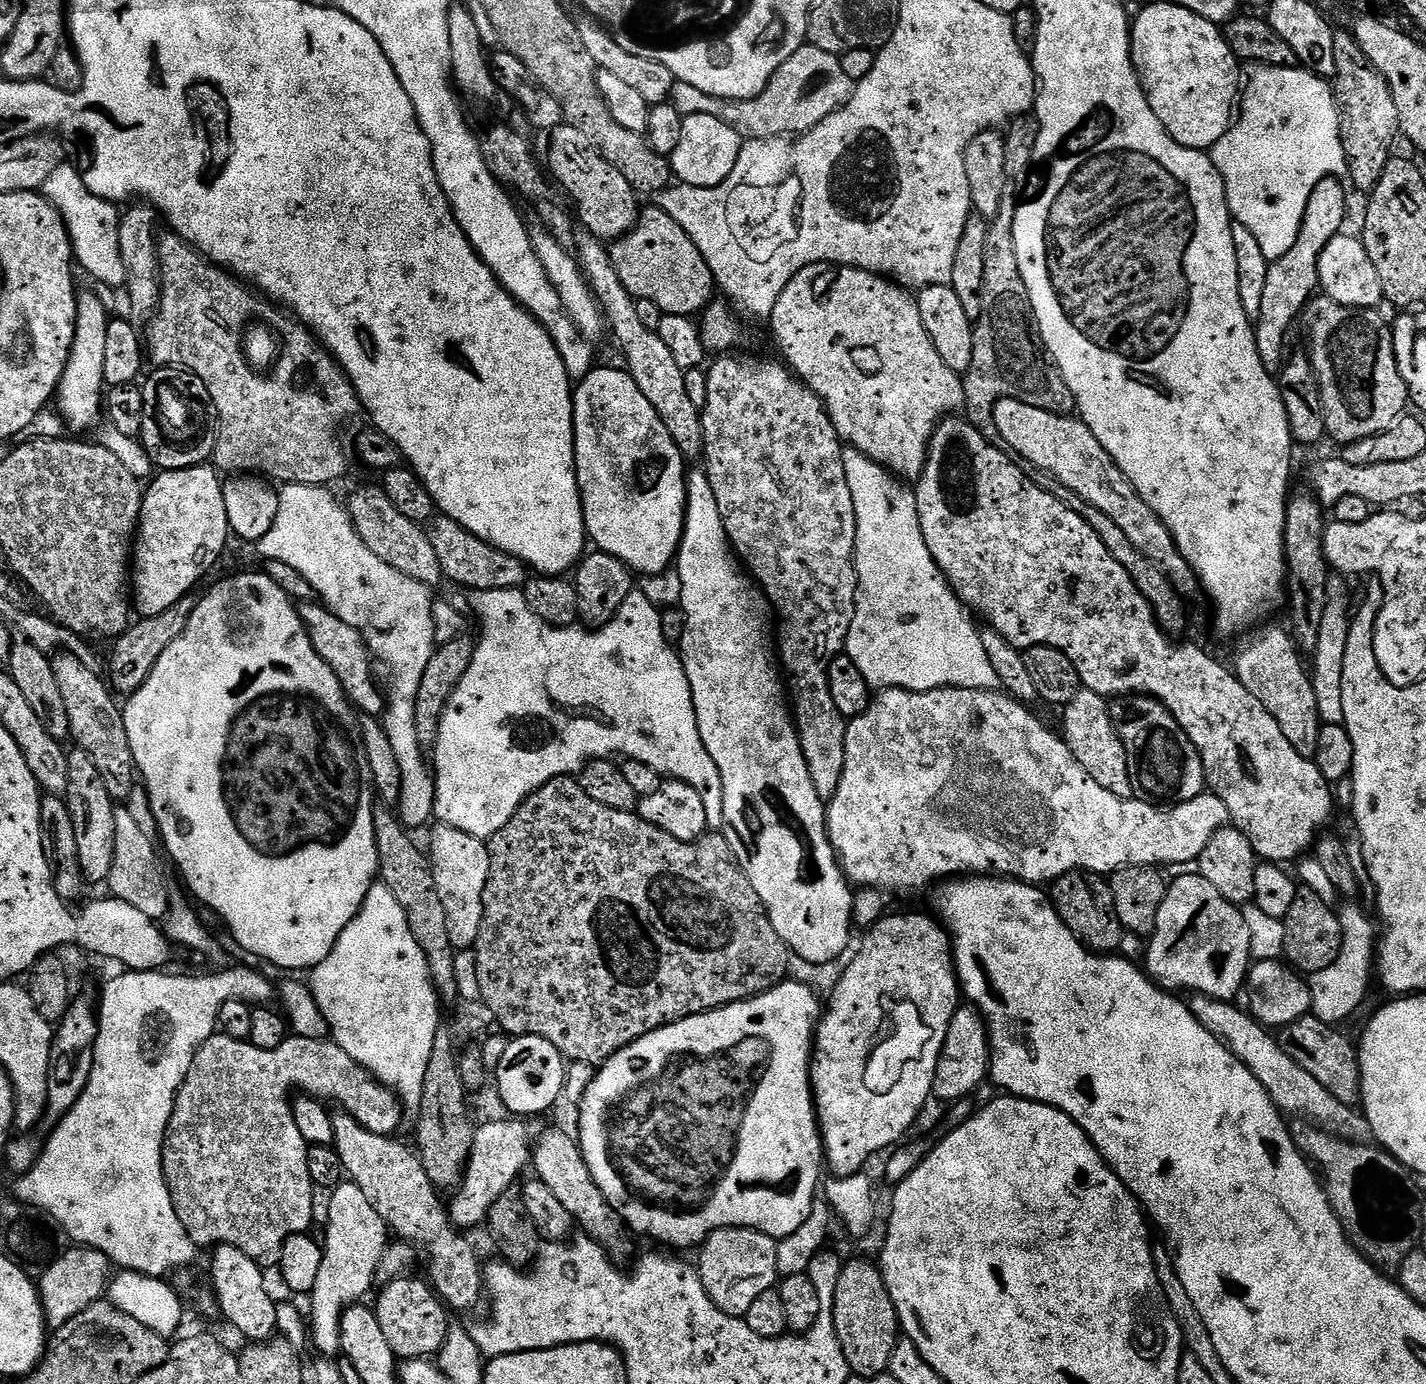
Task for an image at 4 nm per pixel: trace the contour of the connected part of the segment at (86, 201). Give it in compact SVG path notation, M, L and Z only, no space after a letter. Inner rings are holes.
M64 164L53 167L51 175L44 183L42 194L58 210L63 218L68 231L68 237L72 243L72 255L75 263L84 267L88 276L93 276L100 284L108 288L123 289L128 283L126 266L120 257L120 233L121 209L111 200L103 200L94 194L86 186L81 169L71 168Z

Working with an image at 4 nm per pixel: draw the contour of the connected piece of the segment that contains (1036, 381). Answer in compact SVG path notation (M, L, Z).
M1006 198L988 230L984 309L974 324L976 337L972 366L963 377L966 419L989 438L996 436L994 412L1000 400L1017 400L1059 416L1069 415L1074 408L1070 386L1066 386L1044 347L1044 339L1036 326L1036 316L1032 313L1026 282L1022 282L1022 270L1018 270L1018 254L1014 248L1017 207L1017 201Z

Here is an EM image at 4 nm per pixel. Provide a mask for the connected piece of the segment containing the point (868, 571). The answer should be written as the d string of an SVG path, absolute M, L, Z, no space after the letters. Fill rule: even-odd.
M845 447L842 466L846 466L846 482L850 482L850 498L854 498L856 515L856 613L848 631L846 655L856 663L868 687L873 690L900 688L903 692L934 692L939 688L972 688L975 692L999 689L1000 679L994 674L994 666L990 666L990 654L982 646L981 629L972 621L973 613L954 594L930 550L926 550L915 491L888 469L863 456L857 448Z

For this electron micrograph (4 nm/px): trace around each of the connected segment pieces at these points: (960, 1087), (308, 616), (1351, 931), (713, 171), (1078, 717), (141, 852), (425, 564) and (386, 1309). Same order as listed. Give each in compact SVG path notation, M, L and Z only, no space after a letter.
M971 1006L957 1008L946 1034L944 1048L936 1067L936 1077L932 1083L932 1096L945 1100L951 1106L960 1100L975 1097L975 1092L989 1079L992 1067L992 1048L988 1045L988 1026L983 1016Z
M301 603L299 610L302 622L308 627L310 642L314 646L314 650L318 650L322 662L326 662L326 666L330 666L330 670L334 670L334 674L341 686L344 687L344 693L348 695L349 701L364 716L379 717L385 711L386 696L383 691L380 693L376 689L376 680L372 677L374 660L368 647L364 645L364 640L353 628L346 626L346 622L342 622L333 612L328 611L319 603Z
M1348 902L1338 915L1342 926L1342 946L1334 963L1322 972L1313 972L1310 976L1312 992L1311 1015L1324 1024L1340 1026L1351 1021L1356 1011L1364 1004L1368 996L1368 987L1374 984L1374 965L1378 955L1378 928L1372 920L1356 905Z
M689 116L684 121L682 142L670 157L675 179L681 185L697 190L711 190L733 179L742 160L742 138L726 122L713 116Z
M1081 690L1078 698L1074 698L1074 702L1068 704L1063 712L1062 739L1077 762L1086 770L1086 774L1090 774L1090 778L1094 778L1094 782L1098 782L1102 790L1110 790L1110 794L1123 800L1129 799L1133 791L1126 750L1124 743L1120 741L1120 735L1116 733L1109 701L1096 692Z
M126 810L117 811L116 837L114 838L114 866L106 881L115 899L129 903L135 909L146 914L147 918L160 922L167 917L170 907L168 900L168 880L164 877L164 868L160 865L161 853L156 853L157 845L146 834L142 834L142 826L134 822L134 818Z
M383 491L356 492L346 500L346 507L348 517L352 519L362 542L366 542L368 549L379 560L386 562L386 566L406 574L406 578L414 578L414 582L425 586L441 583L442 573L438 566L438 554L434 554L434 546L427 531L421 525L410 522L406 514L398 514L398 510L394 510L390 498L385 496Z
M397 1278L387 1285L388 1289L381 1294L380 1298L374 1303L374 1311L378 1318L378 1326L382 1326L382 1334L386 1337L386 1343L390 1350L401 1360L423 1360L432 1358L439 1353L448 1337L448 1326L450 1323L449 1309L443 1300L425 1281L408 1280L409 1278Z

